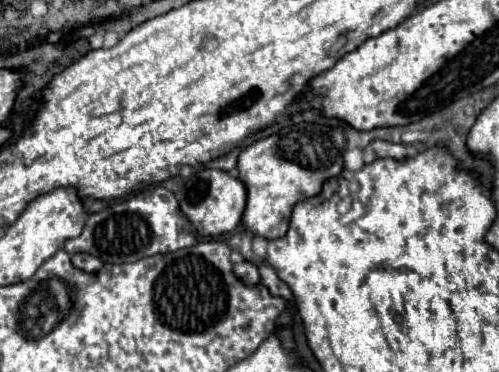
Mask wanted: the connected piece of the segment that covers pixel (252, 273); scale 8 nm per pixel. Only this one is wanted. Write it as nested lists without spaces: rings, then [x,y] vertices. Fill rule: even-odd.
[[[242,261],[242,263],[236,263],[234,265],[234,273],[244,279],[246,285],[256,285],[260,281],[260,275],[258,275],[258,267],[250,261]]]

